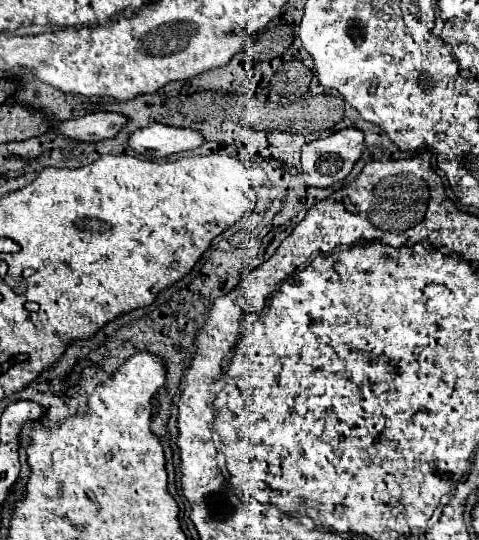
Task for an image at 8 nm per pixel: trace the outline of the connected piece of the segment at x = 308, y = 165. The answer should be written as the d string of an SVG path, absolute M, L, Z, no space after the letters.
M345 128L345 130L331 134L329 138L305 144L303 152L301 152L301 168L305 172L305 184L317 186L317 188L327 188L333 182L341 182L353 170L353 164L361 158L363 148L365 148L363 132L357 128Z

